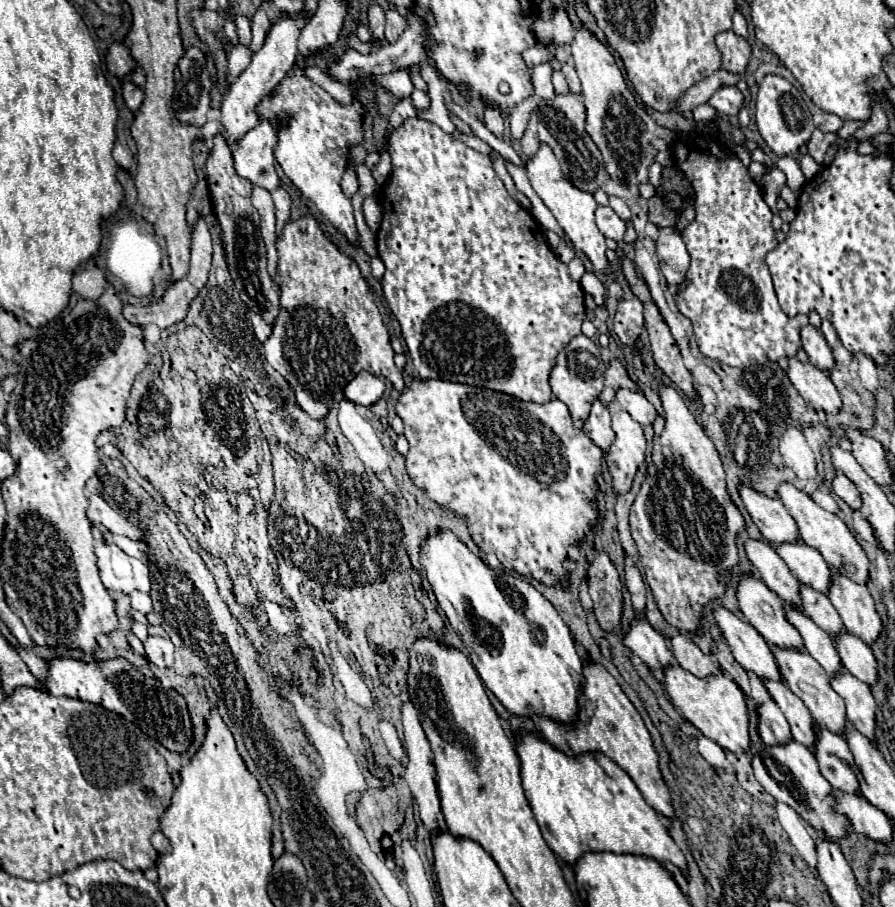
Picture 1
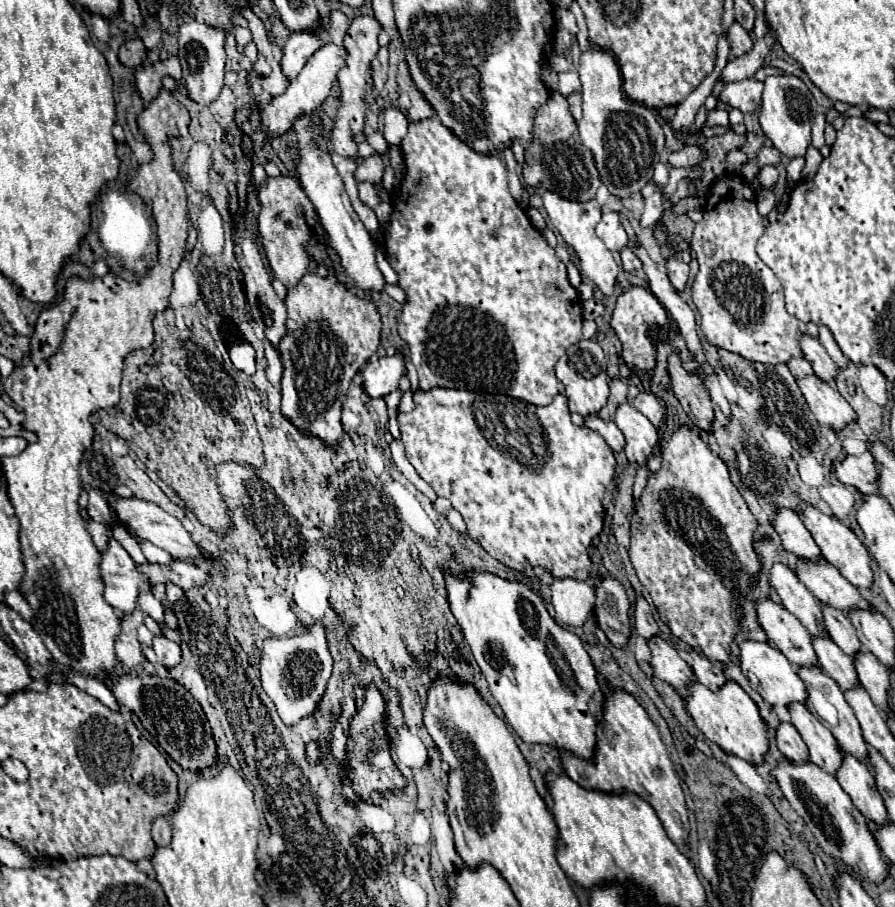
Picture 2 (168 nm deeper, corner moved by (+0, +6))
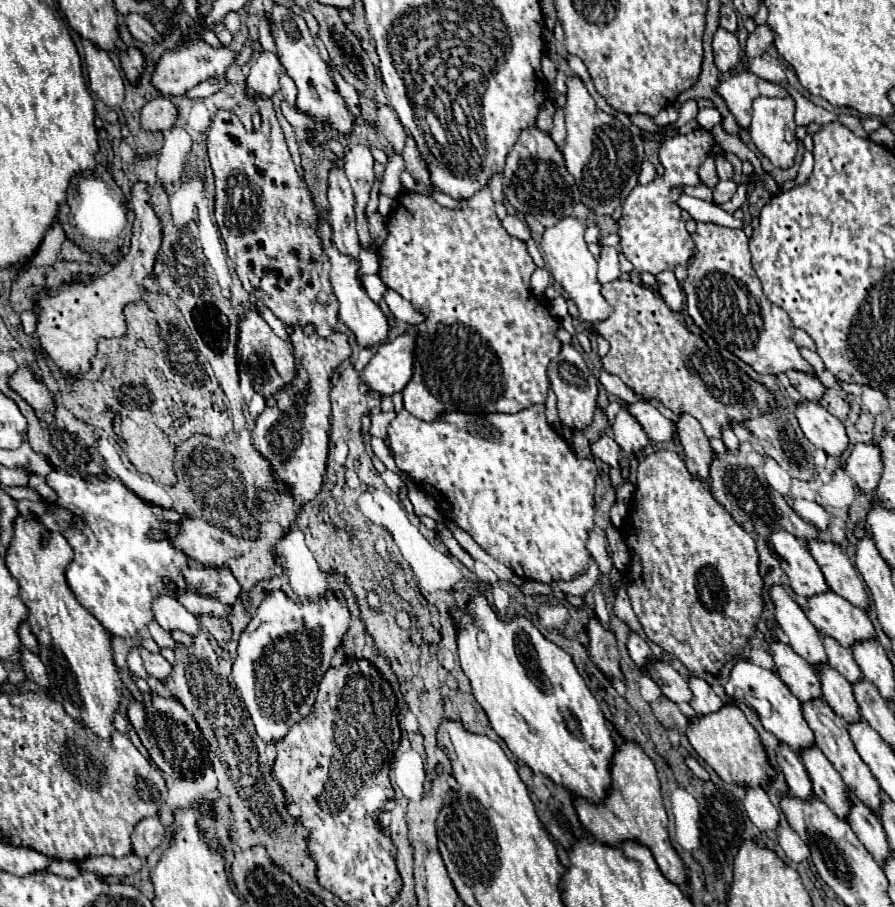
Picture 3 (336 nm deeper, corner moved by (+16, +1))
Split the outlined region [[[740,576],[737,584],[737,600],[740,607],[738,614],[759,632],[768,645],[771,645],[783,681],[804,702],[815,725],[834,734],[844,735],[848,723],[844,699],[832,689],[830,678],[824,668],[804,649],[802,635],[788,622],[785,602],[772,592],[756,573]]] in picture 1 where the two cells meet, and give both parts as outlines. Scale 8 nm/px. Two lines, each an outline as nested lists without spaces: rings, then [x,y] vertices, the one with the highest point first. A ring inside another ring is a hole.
[[[756,573],[753,575],[741,574],[740,576],[740,581],[737,584],[737,600],[740,607],[738,614],[742,615],[743,620],[752,625],[771,647],[778,647],[785,650],[804,649],[802,635],[798,632],[797,628],[794,628],[788,622],[785,602],[772,592]]]
[[[772,647],[776,657],[780,675],[788,688],[802,700],[805,708],[808,708],[815,725],[825,728],[834,734],[844,735],[848,723],[845,702],[839,694],[832,689],[830,678],[824,668],[806,652],[805,649],[785,650]]]

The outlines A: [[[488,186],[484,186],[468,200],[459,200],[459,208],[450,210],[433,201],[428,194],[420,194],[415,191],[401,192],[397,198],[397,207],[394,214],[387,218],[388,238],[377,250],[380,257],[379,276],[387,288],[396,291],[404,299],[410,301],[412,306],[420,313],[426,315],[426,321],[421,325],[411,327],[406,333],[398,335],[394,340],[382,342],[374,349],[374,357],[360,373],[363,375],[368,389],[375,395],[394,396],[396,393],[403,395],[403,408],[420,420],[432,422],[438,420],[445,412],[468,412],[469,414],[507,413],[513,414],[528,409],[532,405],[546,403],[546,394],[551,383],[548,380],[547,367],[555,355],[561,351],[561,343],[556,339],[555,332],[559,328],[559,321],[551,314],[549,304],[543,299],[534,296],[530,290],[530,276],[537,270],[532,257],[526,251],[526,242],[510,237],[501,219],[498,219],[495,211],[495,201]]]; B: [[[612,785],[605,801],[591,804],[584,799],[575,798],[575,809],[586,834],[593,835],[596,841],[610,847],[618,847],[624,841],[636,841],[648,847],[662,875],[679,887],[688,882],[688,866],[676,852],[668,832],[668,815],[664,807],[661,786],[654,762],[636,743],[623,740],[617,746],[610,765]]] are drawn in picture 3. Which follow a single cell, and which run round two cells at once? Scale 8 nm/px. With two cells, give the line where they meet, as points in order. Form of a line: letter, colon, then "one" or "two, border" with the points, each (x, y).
A: two, border (414, 327), (416, 340), (413, 374), (401, 392)
B: one

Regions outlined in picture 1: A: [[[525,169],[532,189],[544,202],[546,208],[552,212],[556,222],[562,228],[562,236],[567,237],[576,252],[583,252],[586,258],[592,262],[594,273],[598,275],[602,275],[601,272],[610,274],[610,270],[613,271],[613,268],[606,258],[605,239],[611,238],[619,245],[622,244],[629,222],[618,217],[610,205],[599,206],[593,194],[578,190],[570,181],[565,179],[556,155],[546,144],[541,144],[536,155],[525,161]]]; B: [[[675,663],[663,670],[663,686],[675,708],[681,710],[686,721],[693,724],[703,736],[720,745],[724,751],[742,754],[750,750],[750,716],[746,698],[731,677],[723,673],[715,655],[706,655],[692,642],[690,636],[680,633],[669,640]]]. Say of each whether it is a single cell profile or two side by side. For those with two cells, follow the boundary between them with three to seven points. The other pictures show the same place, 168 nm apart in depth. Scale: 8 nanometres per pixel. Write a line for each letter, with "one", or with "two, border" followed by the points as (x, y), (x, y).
A: two, border (598, 204), (594, 212), (594, 222), (599, 232), (605, 238)
B: two, border (675, 663), (698, 677), (708, 677), (712, 674), (722, 673)

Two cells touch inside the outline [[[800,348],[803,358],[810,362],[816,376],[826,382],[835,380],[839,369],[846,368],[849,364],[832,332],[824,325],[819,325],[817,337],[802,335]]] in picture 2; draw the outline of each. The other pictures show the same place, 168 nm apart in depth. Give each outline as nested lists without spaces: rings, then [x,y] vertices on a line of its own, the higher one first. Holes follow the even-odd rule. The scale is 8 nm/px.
[[[819,325],[819,333],[817,338],[819,338],[822,346],[826,348],[828,355],[830,355],[833,362],[838,365],[839,369],[846,368],[846,366],[848,366],[849,360],[846,356],[844,356],[842,350],[840,350],[840,347],[838,346],[838,343],[829,328],[824,325]]]
[[[808,334],[802,335],[800,348],[802,349],[803,358],[810,362],[818,378],[826,382],[835,380],[839,367],[833,362],[832,358],[830,358],[828,351],[822,346],[819,338]]]

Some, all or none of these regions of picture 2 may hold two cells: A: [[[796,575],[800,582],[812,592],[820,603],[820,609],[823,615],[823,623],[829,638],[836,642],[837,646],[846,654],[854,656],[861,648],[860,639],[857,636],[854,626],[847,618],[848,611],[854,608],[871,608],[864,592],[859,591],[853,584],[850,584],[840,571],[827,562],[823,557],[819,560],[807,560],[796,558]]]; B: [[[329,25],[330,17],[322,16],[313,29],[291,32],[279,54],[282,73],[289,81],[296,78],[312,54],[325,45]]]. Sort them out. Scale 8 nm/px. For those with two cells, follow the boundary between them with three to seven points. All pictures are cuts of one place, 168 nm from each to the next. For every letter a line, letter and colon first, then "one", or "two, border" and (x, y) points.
A: two, border (820, 603), (833, 605), (846, 615)
B: one

